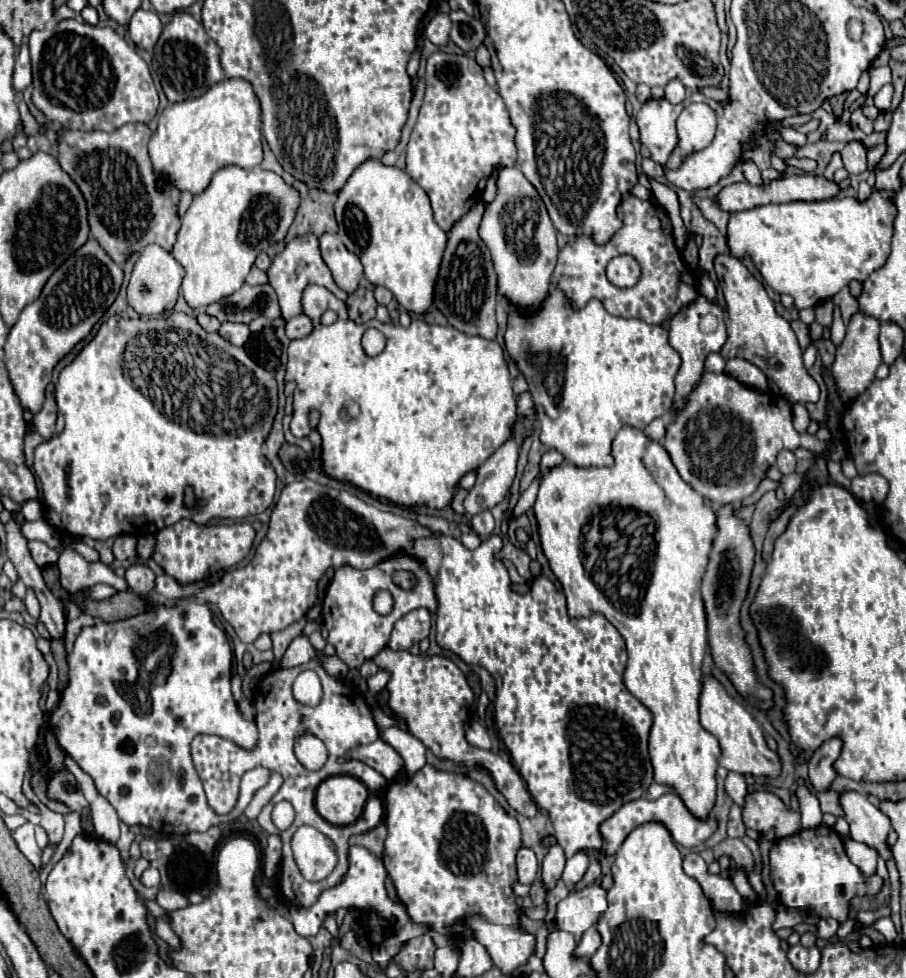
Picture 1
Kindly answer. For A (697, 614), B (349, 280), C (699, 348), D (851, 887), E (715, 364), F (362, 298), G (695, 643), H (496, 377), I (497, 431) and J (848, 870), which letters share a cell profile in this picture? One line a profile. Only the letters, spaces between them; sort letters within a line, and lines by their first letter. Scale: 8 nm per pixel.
A G
B
C
D J
E
F
H I

